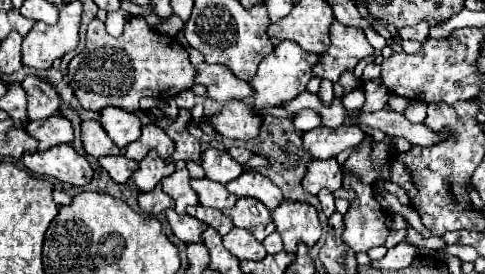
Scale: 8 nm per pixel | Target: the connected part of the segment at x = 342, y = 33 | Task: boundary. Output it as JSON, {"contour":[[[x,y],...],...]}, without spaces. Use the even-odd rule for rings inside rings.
{"contour":[[[334,20],[330,26],[330,48],[314,64],[314,76],[326,78],[330,82],[338,82],[338,78],[344,72],[354,70],[354,66],[362,58],[372,54],[374,48],[370,46],[370,42],[366,40],[360,28],[344,26]]]}

